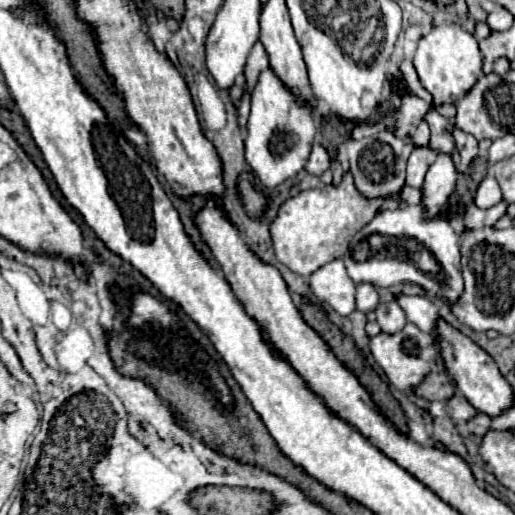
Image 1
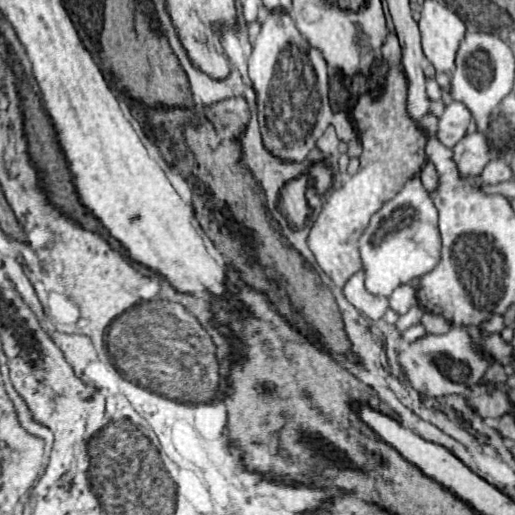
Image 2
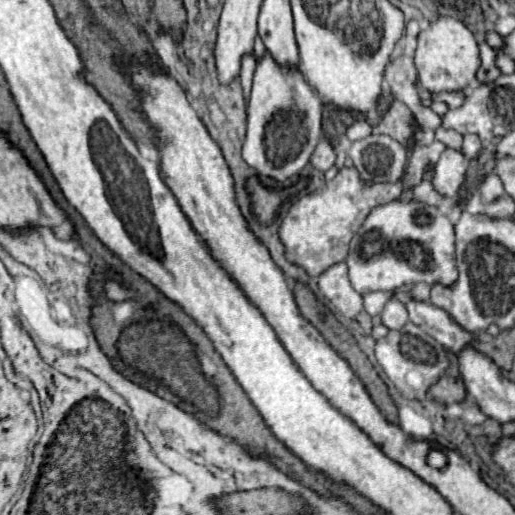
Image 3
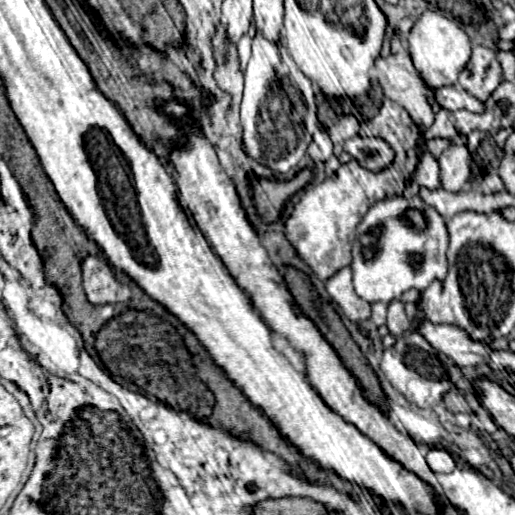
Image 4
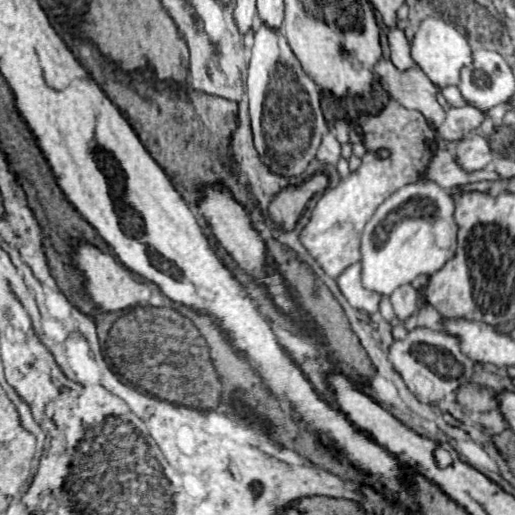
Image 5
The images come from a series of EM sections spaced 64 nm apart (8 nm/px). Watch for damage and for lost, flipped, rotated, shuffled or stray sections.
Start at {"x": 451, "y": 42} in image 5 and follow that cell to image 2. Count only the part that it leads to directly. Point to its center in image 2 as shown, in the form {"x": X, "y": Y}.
{"x": 443, "y": 33}

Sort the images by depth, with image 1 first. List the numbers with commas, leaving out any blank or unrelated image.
1, 3, 4, 5, 2

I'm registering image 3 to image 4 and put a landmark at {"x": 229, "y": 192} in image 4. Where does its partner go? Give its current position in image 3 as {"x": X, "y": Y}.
{"x": 237, "y": 199}

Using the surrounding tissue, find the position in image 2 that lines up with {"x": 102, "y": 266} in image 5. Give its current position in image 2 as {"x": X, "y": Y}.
{"x": 105, "y": 265}

